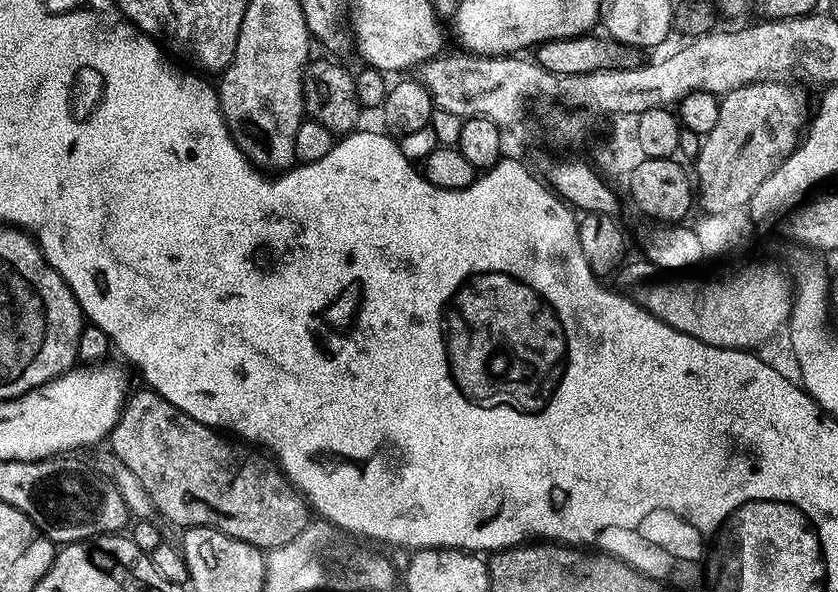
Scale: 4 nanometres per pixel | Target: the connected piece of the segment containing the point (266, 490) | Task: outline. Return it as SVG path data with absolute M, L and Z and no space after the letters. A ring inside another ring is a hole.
M143 391L133 396L131 393L125 399L124 408L110 437L110 445L113 454L136 475L137 482L144 487L153 506L170 523L177 524L180 530L216 528L222 534L230 534L230 538L250 542L250 546L261 550L286 546L286 542L305 535L307 528L304 527L310 517L308 501L288 483L288 477L267 455L248 456L246 449L239 448L244 446L233 442L227 435L190 418L190 414L178 410L178 406L166 402L166 398L156 392Z

